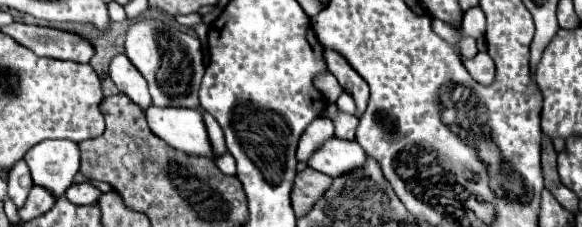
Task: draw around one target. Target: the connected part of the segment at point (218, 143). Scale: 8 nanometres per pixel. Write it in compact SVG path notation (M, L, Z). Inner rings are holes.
M203 112L204 123L206 123L206 129L208 129L208 137L210 137L210 143L212 143L212 149L216 155L224 155L228 149L226 149L226 143L224 143L224 133L220 129L220 125L216 123L216 120L208 112Z

